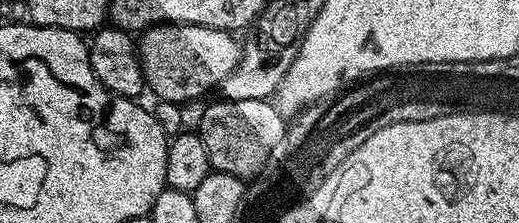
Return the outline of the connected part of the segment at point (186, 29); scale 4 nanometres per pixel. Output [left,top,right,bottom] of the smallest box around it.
[137,23,241,103]

